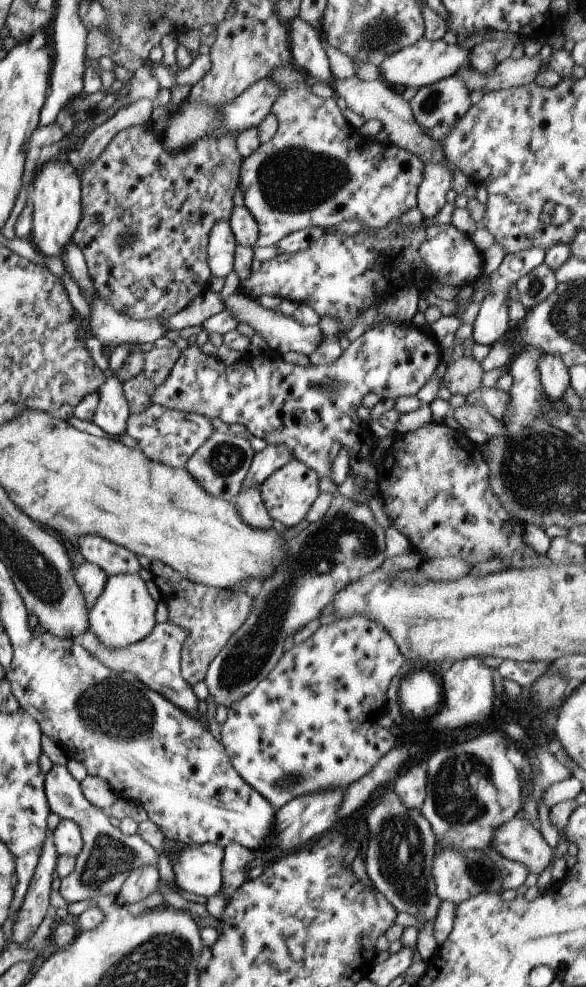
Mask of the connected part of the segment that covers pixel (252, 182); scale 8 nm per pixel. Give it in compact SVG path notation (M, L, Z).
M291 64L274 69L266 78L278 82L279 87L283 90L271 108L272 114L277 118L277 131L270 140L260 143L260 146L257 146L257 149L252 154L242 159L239 172L239 180L242 182L242 188L240 189L244 194L244 206L257 220L259 228L259 237L255 242L256 245L259 247L274 247L287 234L305 229L308 226L318 227L323 230L338 230L338 226L344 221L356 220L370 229L383 229L388 227L390 223L397 222L404 213L417 208L417 192L420 183L423 181L425 167L422 159L419 159L415 154L406 149L392 145L390 142L381 143L376 138L368 138L362 135L356 127L352 127L346 120L346 117L336 103L336 96L325 99L314 95L310 84L306 84L307 78L298 71L293 70Z

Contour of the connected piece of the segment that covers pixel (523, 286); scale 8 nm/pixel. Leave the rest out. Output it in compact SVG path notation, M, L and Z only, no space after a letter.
M542 263L530 274L522 276L516 282L519 291L519 303L527 311L540 302L544 302L557 287L554 271Z

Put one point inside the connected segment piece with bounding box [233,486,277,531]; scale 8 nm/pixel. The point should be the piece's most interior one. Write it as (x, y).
(248, 503)

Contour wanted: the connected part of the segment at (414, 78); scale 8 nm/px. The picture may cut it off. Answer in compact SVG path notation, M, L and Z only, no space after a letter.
M422 37L412 46L394 51L388 55L380 65L382 80L394 89L425 87L439 80L455 75L458 71L470 67L471 49L464 48L459 43L448 44L443 39L435 41L426 40Z

